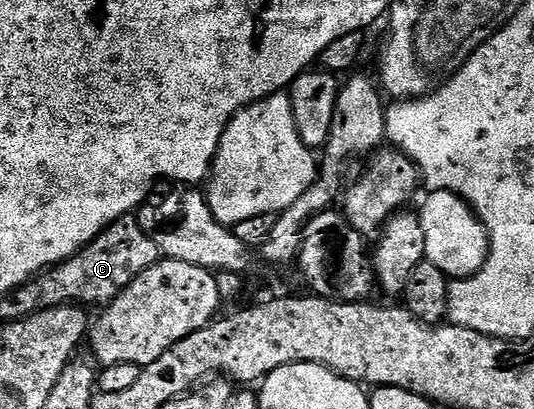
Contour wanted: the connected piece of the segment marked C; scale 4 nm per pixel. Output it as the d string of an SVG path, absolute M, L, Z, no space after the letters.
M128 215L107 225L95 238L76 253L35 274L30 280L20 285L20 318L40 313L43 309L52 309L58 305L78 305L80 307L106 307L141 271L148 269L160 260L161 254L157 243L145 235L139 225L138 216Z

